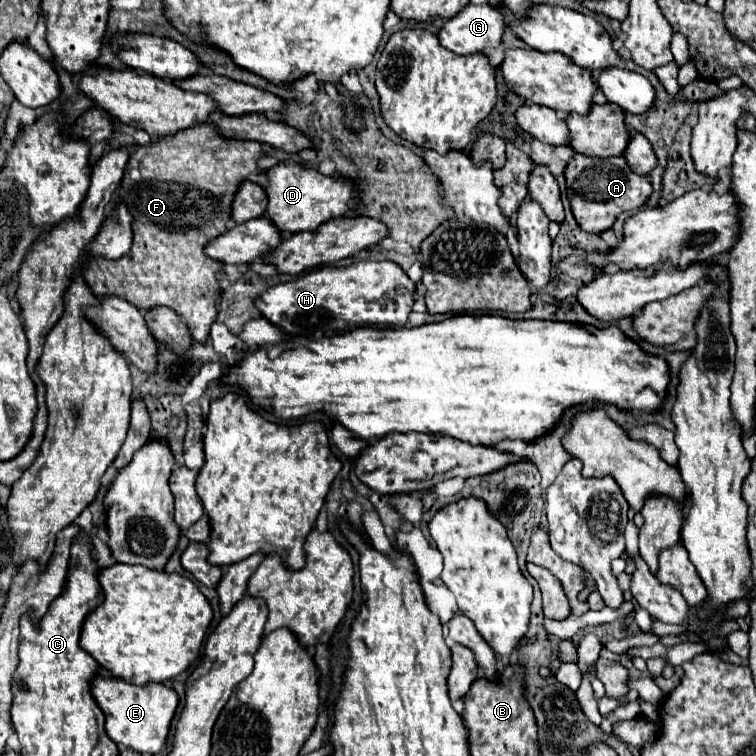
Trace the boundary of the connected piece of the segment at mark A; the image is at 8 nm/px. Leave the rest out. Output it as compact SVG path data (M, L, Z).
M633 131L633 141L629 141L629 149L625 149L625 157L587 157L587 155L575 155L565 169L567 179L567 193L571 211L575 215L575 221L581 229L587 233L601 235L603 231L611 229L617 221L619 213L625 211L637 211L647 203L647 199L653 193L653 187L647 179L647 175L657 167L657 157L653 153L653 147L649 145L647 137Z

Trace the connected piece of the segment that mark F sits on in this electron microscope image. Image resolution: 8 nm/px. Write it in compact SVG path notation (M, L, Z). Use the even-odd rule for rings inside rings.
M205 123L205 129L189 129L189 133L177 133L177 137L169 137L169 141L157 141L153 143L151 147L135 147L135 151L131 153L131 159L129 159L129 165L125 169L125 177L123 177L123 189L117 193L117 197L127 205L127 209L131 211L131 215L135 217L135 223L133 223L133 245L131 245L131 251L121 257L121 259L115 259L115 261L109 261L109 259L89 259L87 261L87 269L85 269L85 281L87 285L91 287L91 291L97 295L97 297L107 297L107 295L117 295L117 297L125 297L129 303L133 303L137 309L141 311L147 311L147 309L153 309L157 305L167 305L171 307L189 327L191 331L191 337L197 341L197 343L205 343L209 339L209 329L213 325L213 321L217 319L217 299L221 297L221 281L217 275L223 273L223 263L221 261L215 261L211 259L207 253L205 253L205 247L209 241L217 239L221 233L225 233L225 229L231 229L235 225L233 217L231 217L231 205L233 205L233 199L235 199L235 193L239 191L241 183L249 177L249 175L257 175L257 173L263 173L263 169L259 169L259 159L263 157L263 145L257 143L257 141L247 141L247 139L229 139L229 137L223 137L219 133L219 127L215 123Z

